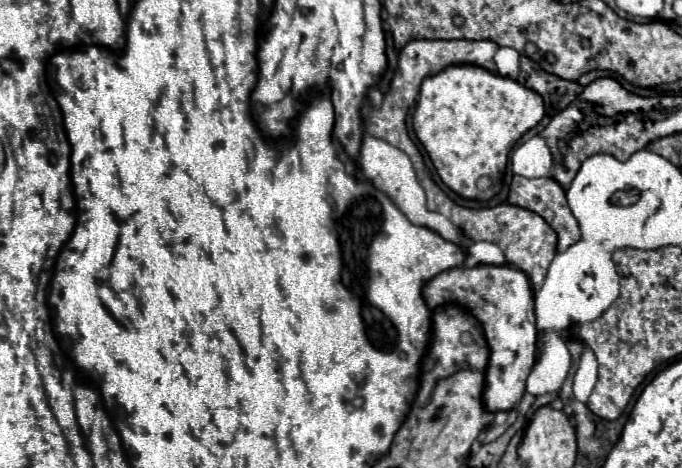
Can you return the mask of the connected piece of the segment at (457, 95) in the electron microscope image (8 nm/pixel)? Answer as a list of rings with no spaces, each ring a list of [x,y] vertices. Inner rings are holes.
[[[450,65],[422,81],[412,125],[442,181],[464,199],[488,201],[502,187],[510,149],[542,117],[544,103],[536,91],[478,65]],[[482,175],[494,181],[488,191],[476,187]]]

